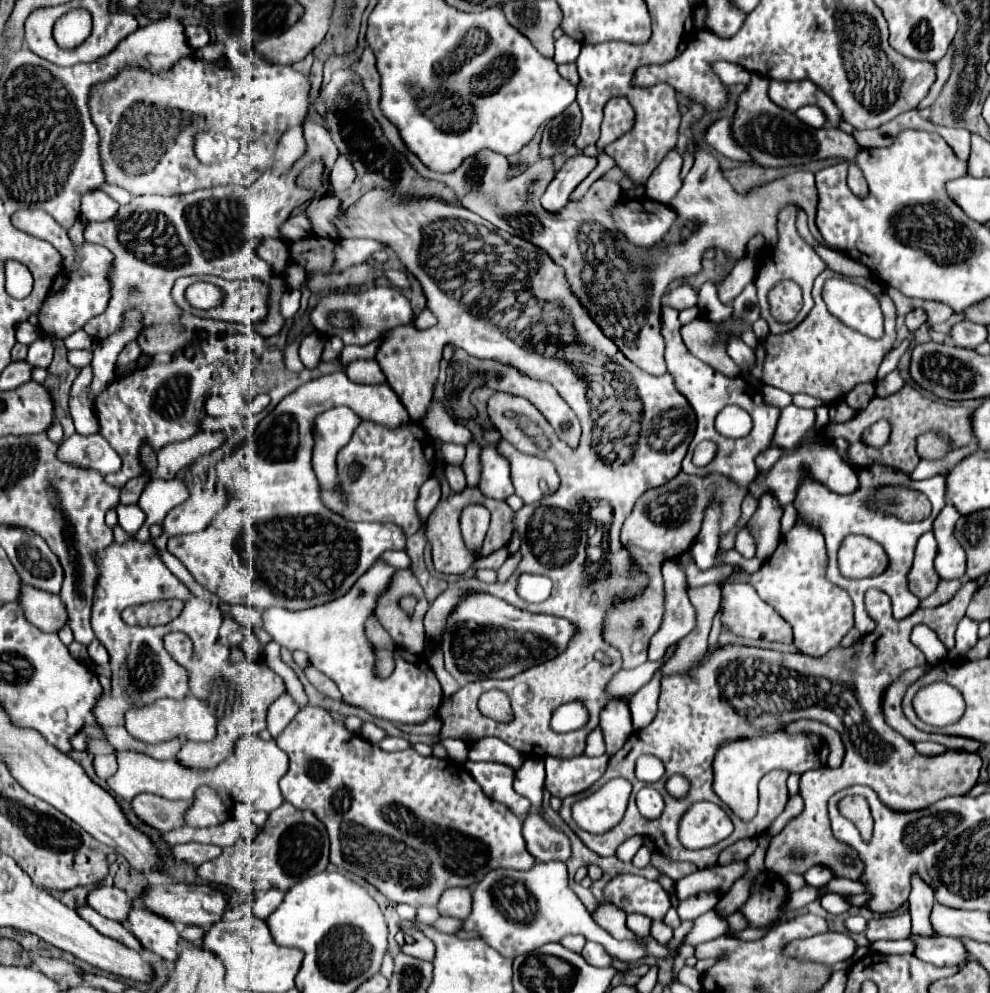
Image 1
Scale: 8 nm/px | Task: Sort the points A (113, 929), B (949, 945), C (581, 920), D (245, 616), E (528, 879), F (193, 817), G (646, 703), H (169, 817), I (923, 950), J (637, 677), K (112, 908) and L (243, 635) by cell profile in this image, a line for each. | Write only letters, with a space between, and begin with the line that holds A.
A
B I
C E
D
F
G
H
J
K
L

